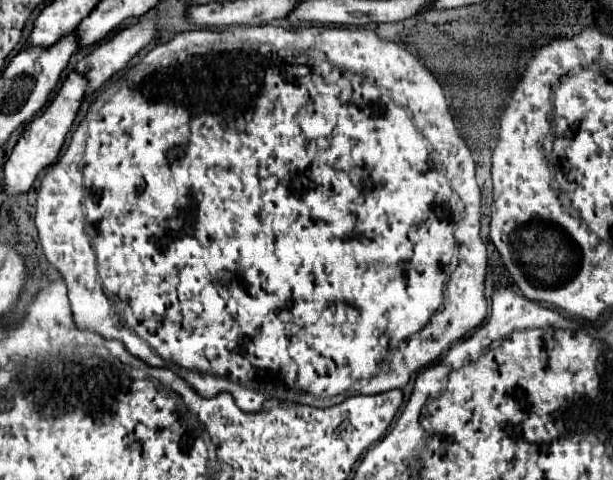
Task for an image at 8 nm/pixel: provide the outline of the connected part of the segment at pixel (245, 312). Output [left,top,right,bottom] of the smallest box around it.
[35,26,487,414]

